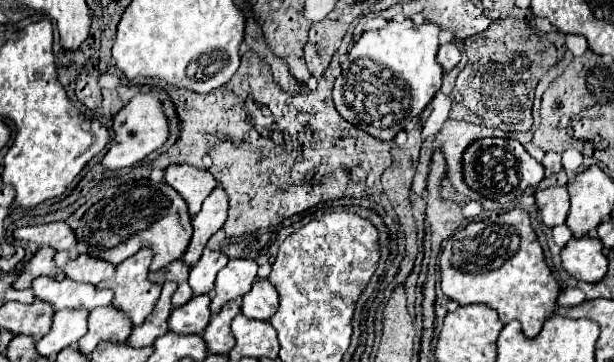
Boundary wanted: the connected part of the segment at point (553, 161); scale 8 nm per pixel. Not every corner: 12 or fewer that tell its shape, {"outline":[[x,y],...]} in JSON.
{"outline":[[545,153],[541,165],[547,173],[561,171],[561,155]]}

